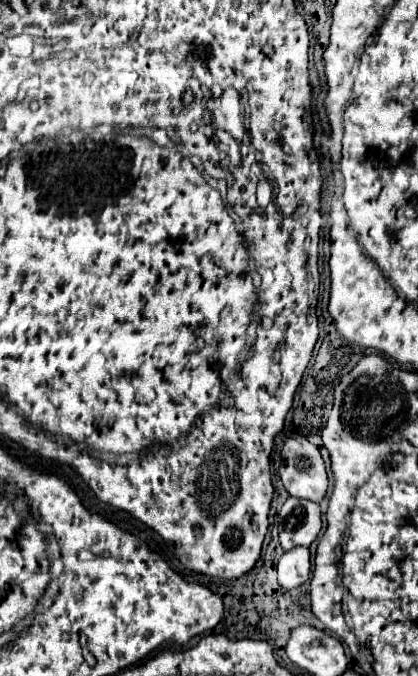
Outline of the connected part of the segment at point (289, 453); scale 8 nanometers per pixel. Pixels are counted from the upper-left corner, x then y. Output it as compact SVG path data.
M291 436L285 440L281 456L283 456L283 464L279 468L279 474L281 474L283 486L287 488L287 492L291 496L321 502L321 498L327 492L327 472L325 472L325 462L319 454L319 448L313 446L305 436Z

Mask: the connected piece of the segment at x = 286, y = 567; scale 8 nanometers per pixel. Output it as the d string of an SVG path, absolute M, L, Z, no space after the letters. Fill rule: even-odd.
M295 546L287 552L283 552L283 556L279 558L279 564L277 564L279 584L285 590L297 588L297 586L301 586L303 582L309 580L309 570L311 570L309 548Z

